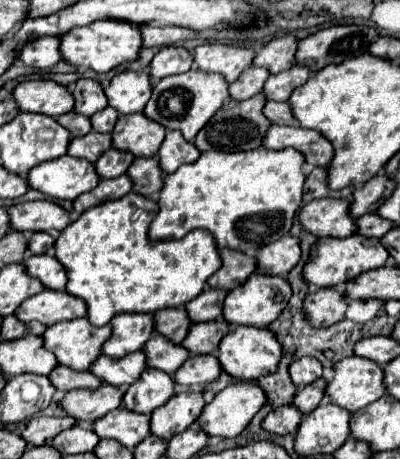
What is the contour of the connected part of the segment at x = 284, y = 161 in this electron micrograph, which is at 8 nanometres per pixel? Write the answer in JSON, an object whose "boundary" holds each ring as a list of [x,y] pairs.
{"boundary":[[[258,148],[250,152],[220,152],[220,150],[202,152],[196,162],[184,164],[176,172],[164,178],[164,188],[160,190],[158,198],[160,210],[150,224],[148,236],[152,240],[180,240],[188,232],[202,228],[214,236],[218,248],[230,248],[252,256],[264,244],[276,242],[290,234],[296,210],[300,208],[302,202],[302,186],[304,186],[302,164],[304,156],[294,148],[284,150]]]}

